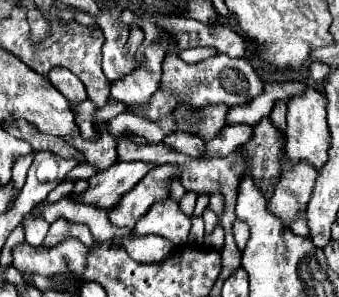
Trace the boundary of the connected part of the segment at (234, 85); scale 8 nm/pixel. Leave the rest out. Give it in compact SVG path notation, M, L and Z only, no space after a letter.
M175 54L165 56L163 64L163 78L161 78L161 88L151 96L149 106L129 106L129 112L135 112L137 116L147 116L149 120L161 120L163 116L171 114L173 108L179 102L187 102L193 108L205 108L205 106L215 106L215 104L245 104L251 98L263 94L263 82L255 74L253 66L245 60L239 58L229 58L225 54L215 54L203 62L197 64L187 64Z

